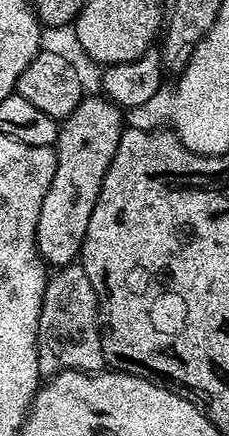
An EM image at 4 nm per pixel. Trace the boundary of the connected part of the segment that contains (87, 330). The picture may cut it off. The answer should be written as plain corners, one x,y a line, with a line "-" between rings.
72,263
68,266
64,266
58,273
59,277
55,278
48,284
46,295
43,301
43,311
41,322
39,328
39,361
38,365
40,367
41,375
45,377
52,377
58,373
63,373
65,370
81,370
83,372
100,372
105,366
106,361
104,359
104,347
103,347
103,338
102,330
99,328
99,297
96,294
96,288
93,287
93,283
89,280
89,275
85,273
83,267
80,264

